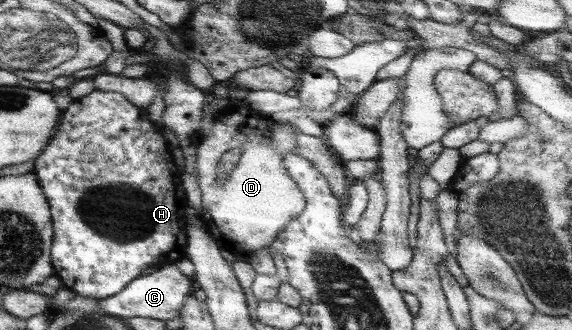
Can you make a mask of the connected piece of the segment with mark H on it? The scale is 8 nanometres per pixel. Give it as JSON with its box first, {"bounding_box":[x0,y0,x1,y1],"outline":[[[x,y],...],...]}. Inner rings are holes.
{"bounding_box":[33,92,188,300],"outline":[[[92,92],[88,96],[78,98],[76,102],[72,102],[64,114],[60,126],[57,128],[56,134],[42,150],[42,155],[34,160],[33,173],[36,175],[40,188],[44,196],[48,199],[50,214],[54,224],[54,238],[52,241],[52,264],[54,276],[62,281],[62,285],[71,291],[72,295],[84,296],[84,298],[92,298],[96,300],[106,299],[110,296],[115,296],[118,292],[122,292],[129,282],[126,280],[134,280],[138,278],[138,272],[132,274],[132,270],[124,270],[124,260],[128,260],[128,266],[158,266],[160,264],[176,263],[182,258],[187,258],[187,225],[185,219],[185,208],[188,206],[187,196],[182,186],[182,170],[176,166],[172,151],[174,148],[166,141],[165,136],[161,133],[162,127],[156,126],[147,115],[143,107],[137,107],[132,104],[125,96],[114,92]],[[112,248],[118,254],[108,254],[106,250]]]}

